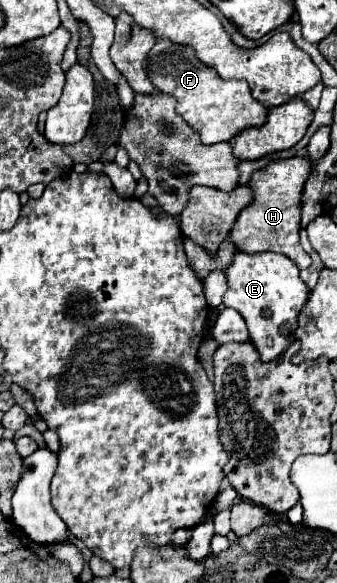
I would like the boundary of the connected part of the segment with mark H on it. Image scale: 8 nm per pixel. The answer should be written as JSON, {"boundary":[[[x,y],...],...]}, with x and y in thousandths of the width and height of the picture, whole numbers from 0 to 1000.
{"boundary":[[[855,269],[855,273],[813,273],[789,286],[754,293],[742,304],[742,324],[754,345],[712,362],[706,376],[694,379],[677,407],[700,431],[724,434],[772,434],[772,431],[819,431],[861,441],[884,461],[920,458],[920,441],[902,434],[884,413],[890,400],[890,334],[896,321],[920,300],[920,280],[902,269]]]}

